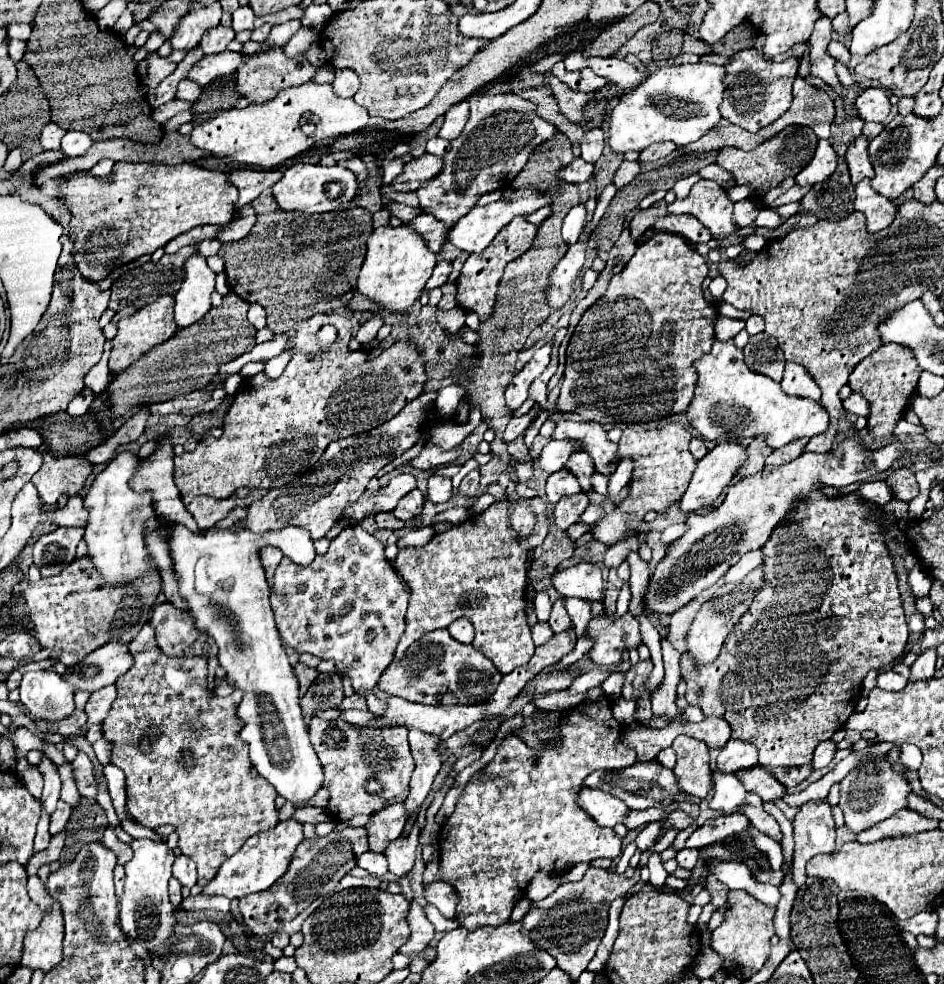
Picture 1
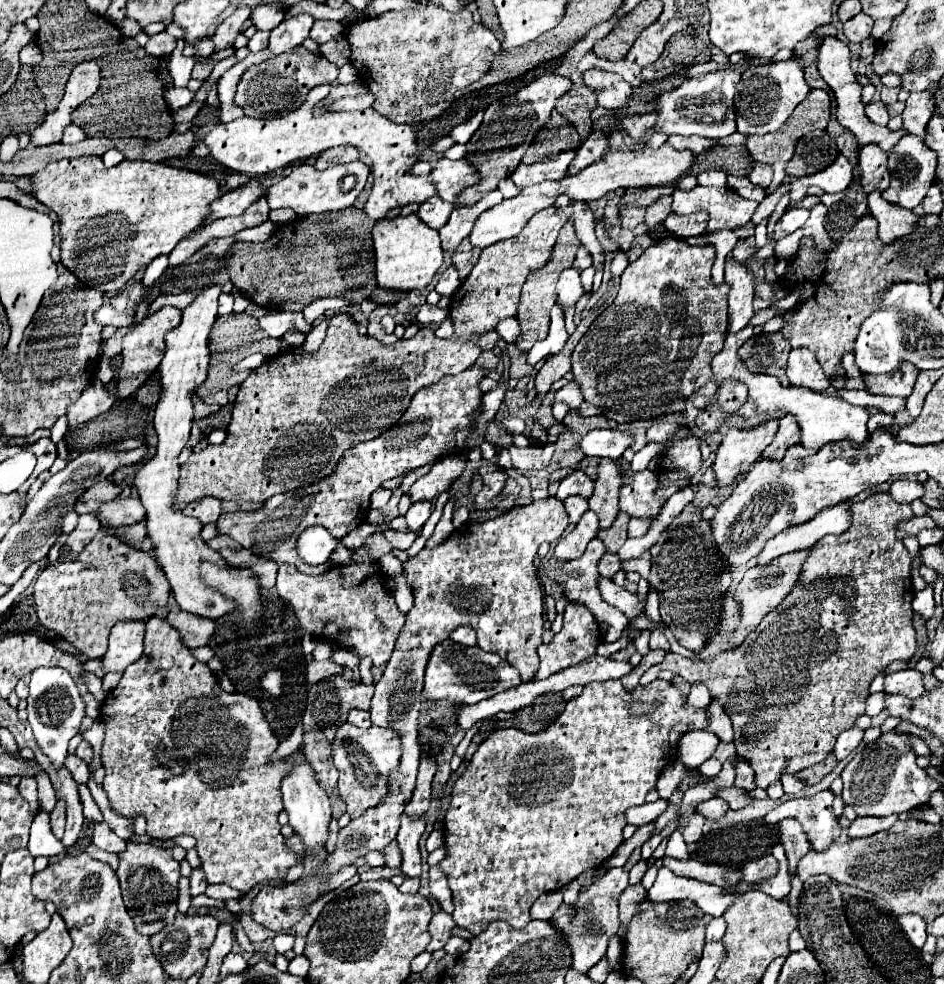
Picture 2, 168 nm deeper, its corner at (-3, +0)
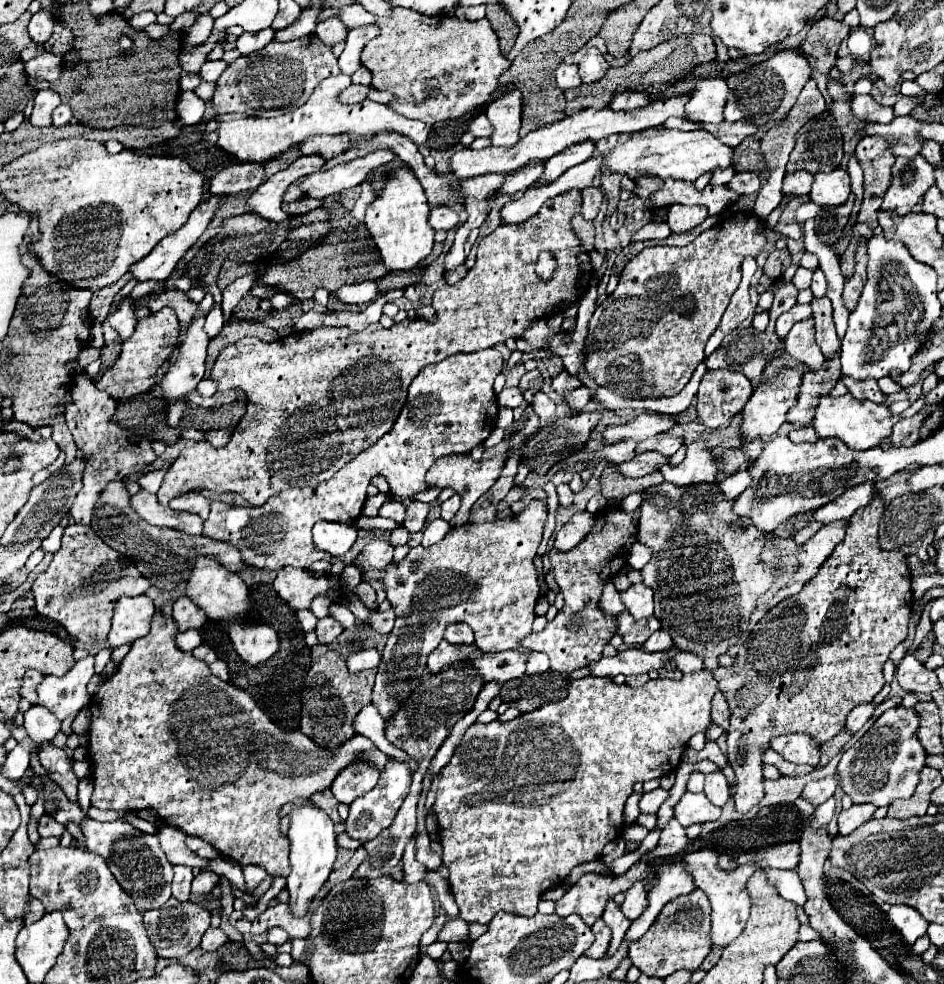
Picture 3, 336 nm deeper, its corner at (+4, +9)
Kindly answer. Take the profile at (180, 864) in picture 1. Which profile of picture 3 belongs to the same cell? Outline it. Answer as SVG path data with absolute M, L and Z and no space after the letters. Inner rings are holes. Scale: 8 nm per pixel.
M200 871L194 879L192 879L192 893L202 895L202 893L210 893L210 889L216 885L218 875L212 871Z

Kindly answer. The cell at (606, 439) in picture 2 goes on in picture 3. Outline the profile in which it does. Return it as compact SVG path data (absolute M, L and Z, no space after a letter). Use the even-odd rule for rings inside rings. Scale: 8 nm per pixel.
M638 415L624 425L610 425L602 431L604 443L612 445L618 441L644 441L656 433L664 433L674 425L672 415Z

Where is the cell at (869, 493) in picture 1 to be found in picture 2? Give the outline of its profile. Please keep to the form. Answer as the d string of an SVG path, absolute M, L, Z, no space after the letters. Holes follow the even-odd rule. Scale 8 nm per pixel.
M895 480L889 490L889 496L893 500L905 502L905 504L921 498L923 494L925 494L925 486L919 480Z

